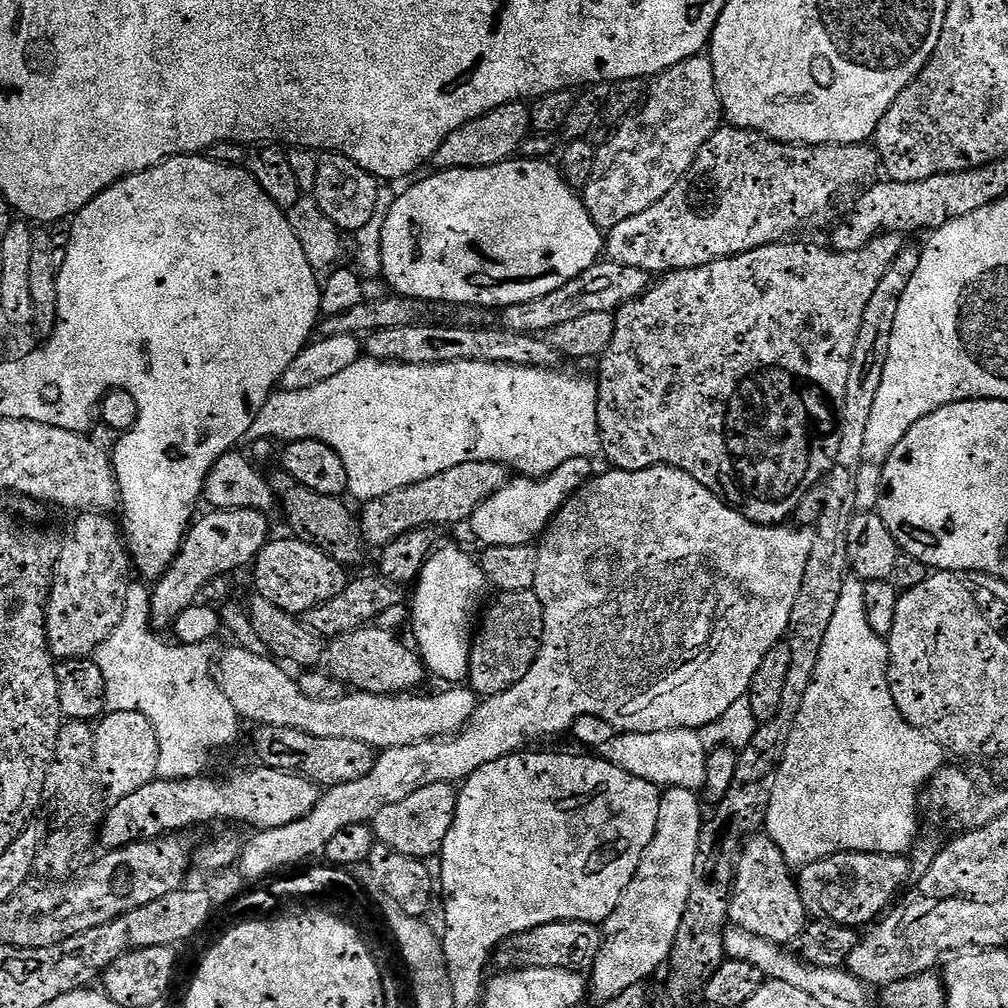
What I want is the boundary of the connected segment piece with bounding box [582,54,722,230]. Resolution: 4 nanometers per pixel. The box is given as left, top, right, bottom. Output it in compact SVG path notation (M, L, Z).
M707 55L691 56L686 62L678 62L678 66L670 66L670 70L661 72L647 85L644 103L615 125L616 133L596 148L594 170L590 174L590 182L582 189L582 199L590 218L600 229L607 230L618 226L618 222L626 222L626 218L634 218L634 214L642 214L642 210L650 210L654 202L666 198L674 186L694 166L694 158L698 158L698 150L706 146L706 142L721 127L722 113L718 86L714 82L714 66Z

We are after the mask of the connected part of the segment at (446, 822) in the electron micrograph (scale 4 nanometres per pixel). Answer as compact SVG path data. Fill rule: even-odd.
M435 784L410 794L410 798L402 798L402 802L394 802L394 806L382 806L382 810L378 810L370 822L372 834L379 843L390 846L398 854L427 861L428 856L435 857L439 853L440 847L446 842L446 834L450 834L457 795L453 785Z

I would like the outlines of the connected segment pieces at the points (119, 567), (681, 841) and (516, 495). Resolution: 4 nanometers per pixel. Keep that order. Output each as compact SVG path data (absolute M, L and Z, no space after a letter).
M81 512L75 518L77 520L73 522L64 544L62 540L62 547L54 560L52 589L48 595L48 613L44 623L48 635L48 649L57 661L91 657L96 648L106 642L106 638L110 638L114 626L118 626L122 618L126 590L130 583L130 577L124 573L129 571L130 557L117 521L115 524L111 515L98 512Z
M667 788L663 789L658 806L658 828L654 830L654 838L650 838L650 846L642 854L638 862L638 870L634 878L630 878L630 886L618 898L618 906L614 906L614 914L602 925L602 939L596 961L591 966L590 996L603 1002L622 994L630 986L648 979L656 971L667 965L668 957L672 955L672 947L678 938L678 926L688 909L690 886L694 882L694 858L698 850L700 827L705 817L700 816L702 800L695 791L690 789Z
M570 458L570 462L562 462L548 476L529 478L517 475L503 484L478 510L474 510L470 521L472 532L481 540L481 545L494 546L526 546L535 545L544 534L544 529L552 523L552 519L560 512L560 507L574 493L588 483L594 475L593 461L589 458Z

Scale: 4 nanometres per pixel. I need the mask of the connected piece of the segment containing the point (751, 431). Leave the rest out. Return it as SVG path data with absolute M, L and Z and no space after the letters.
M886 232L883 236L876 236L866 246L862 246L862 250L854 250L853 252L834 252L828 246L819 248L816 244L799 244L796 238L788 238L783 242L767 244L766 246L755 248L749 252L743 252L737 256L727 256L721 260L715 260L701 268L677 268L671 272L663 273L657 279L660 281L657 284L655 281L655 283L649 286L644 291L644 295L634 298L622 305L621 308L616 309L614 313L616 325L614 326L612 341L603 356L599 357L600 381L597 379L594 387L596 389L596 401L598 402L598 430L600 431L600 452L602 456L605 456L612 463L609 465L613 469L622 472L637 472L638 470L661 466L677 468L686 474L690 474L690 478L702 482L702 486L709 488L715 496L720 497L724 503L730 505L736 512L740 512L750 522L769 526L783 525L791 517L792 512L798 506L798 502L802 502L805 494L813 491L827 477L828 471L834 466L834 458L838 458L840 421L838 419L837 408L843 402L844 395L846 394L846 374L850 374L850 358L854 354L854 338L858 338L858 326L862 326L862 313L866 310L866 302L870 302L870 297L873 296L874 289L878 287L878 282L882 282L886 270L890 270L890 262L894 262L894 258L898 256L901 249L905 246L905 237L898 232Z

